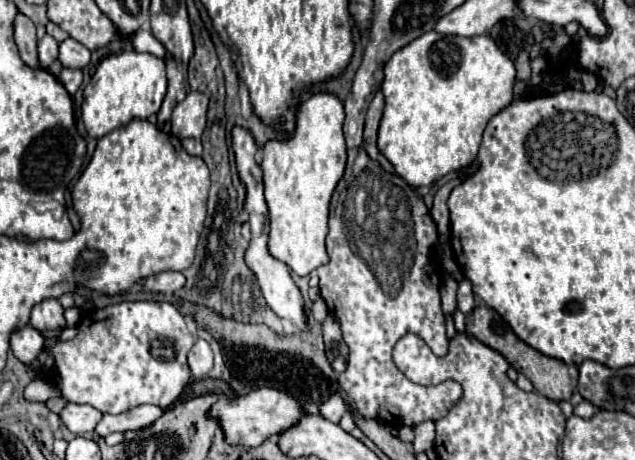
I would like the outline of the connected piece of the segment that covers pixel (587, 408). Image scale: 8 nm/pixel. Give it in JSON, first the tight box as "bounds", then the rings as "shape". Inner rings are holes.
{"bounds":[574,401,600,419],"shape":[[[582,401],[580,405],[576,405],[574,407],[574,415],[578,415],[578,417],[582,417],[582,419],[590,419],[594,413],[598,413],[600,409],[598,407],[594,407],[592,403],[588,403],[588,401]]]}

